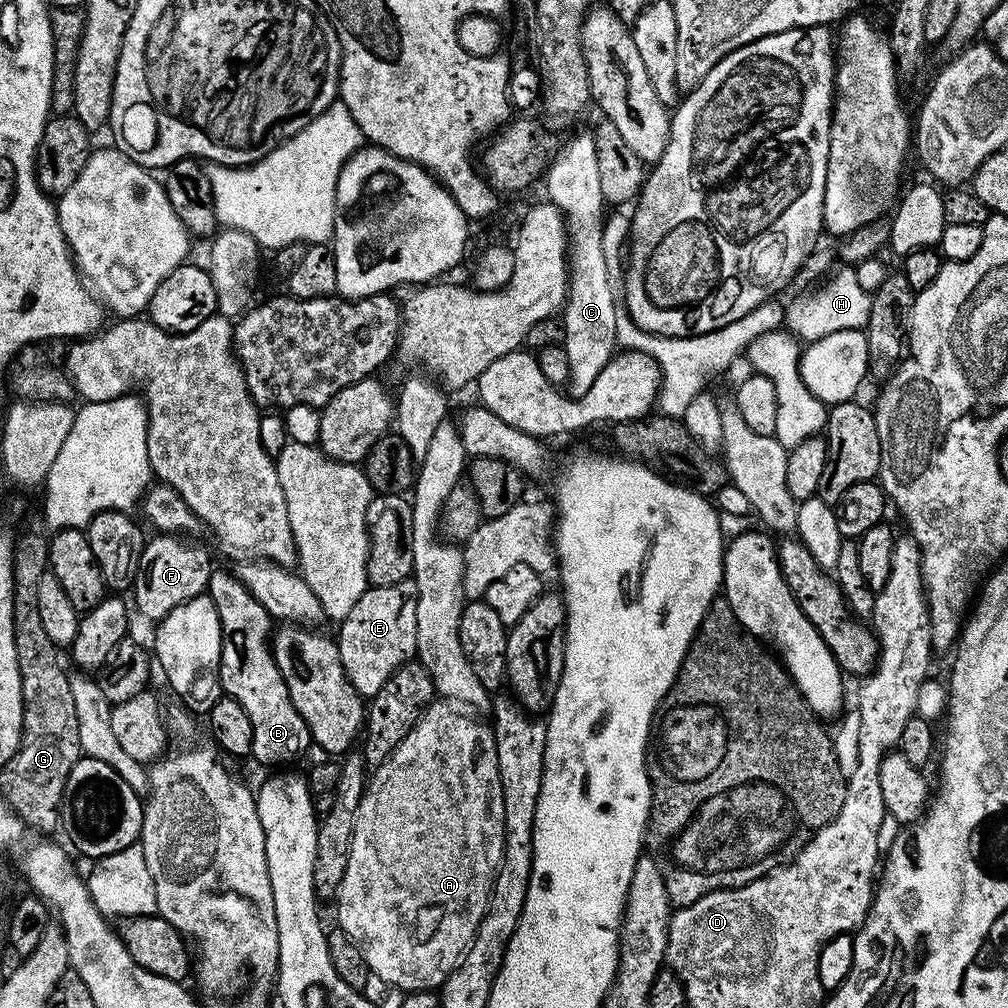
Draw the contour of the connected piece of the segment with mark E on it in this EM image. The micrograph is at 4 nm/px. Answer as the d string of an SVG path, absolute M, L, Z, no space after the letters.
M415 579L394 582L394 586L369 586L354 602L354 610L339 621L340 657L346 670L346 678L359 696L371 698L382 690L389 678L409 660L416 651L418 634L418 594Z

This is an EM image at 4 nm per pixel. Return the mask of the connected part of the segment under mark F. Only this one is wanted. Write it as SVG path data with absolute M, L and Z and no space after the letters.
M156 534L145 543L140 559L140 574L130 589L130 596L136 599L136 608L151 622L159 622L174 610L195 596L205 595L208 580L212 577L214 565L204 548L191 544L191 539L176 534Z

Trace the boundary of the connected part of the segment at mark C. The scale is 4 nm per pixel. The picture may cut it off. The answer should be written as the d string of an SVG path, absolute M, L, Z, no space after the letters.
M592 133L576 135L555 155L548 166L546 182L547 199L564 215L569 242L568 298L562 310L564 322L564 349L569 355L570 378L566 385L572 398L584 396L592 387L602 368L608 365L617 351L615 285L608 280L602 252L602 232L606 214L606 201L599 181L597 151Z

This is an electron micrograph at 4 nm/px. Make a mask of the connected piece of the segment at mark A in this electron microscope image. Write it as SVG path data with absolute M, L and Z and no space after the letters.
M433 702L412 725L410 734L393 750L367 777L364 796L356 811L354 838L350 846L350 862L346 862L346 874L342 886L334 897L338 926L362 950L368 963L369 973L384 984L404 988L405 993L436 990L455 968L460 966L465 952L476 937L478 926L488 909L488 899L492 893L492 883L496 877L496 867L504 857L504 807L502 806L502 778L498 774L498 750L496 736L487 723L467 716L459 707L448 702Z

